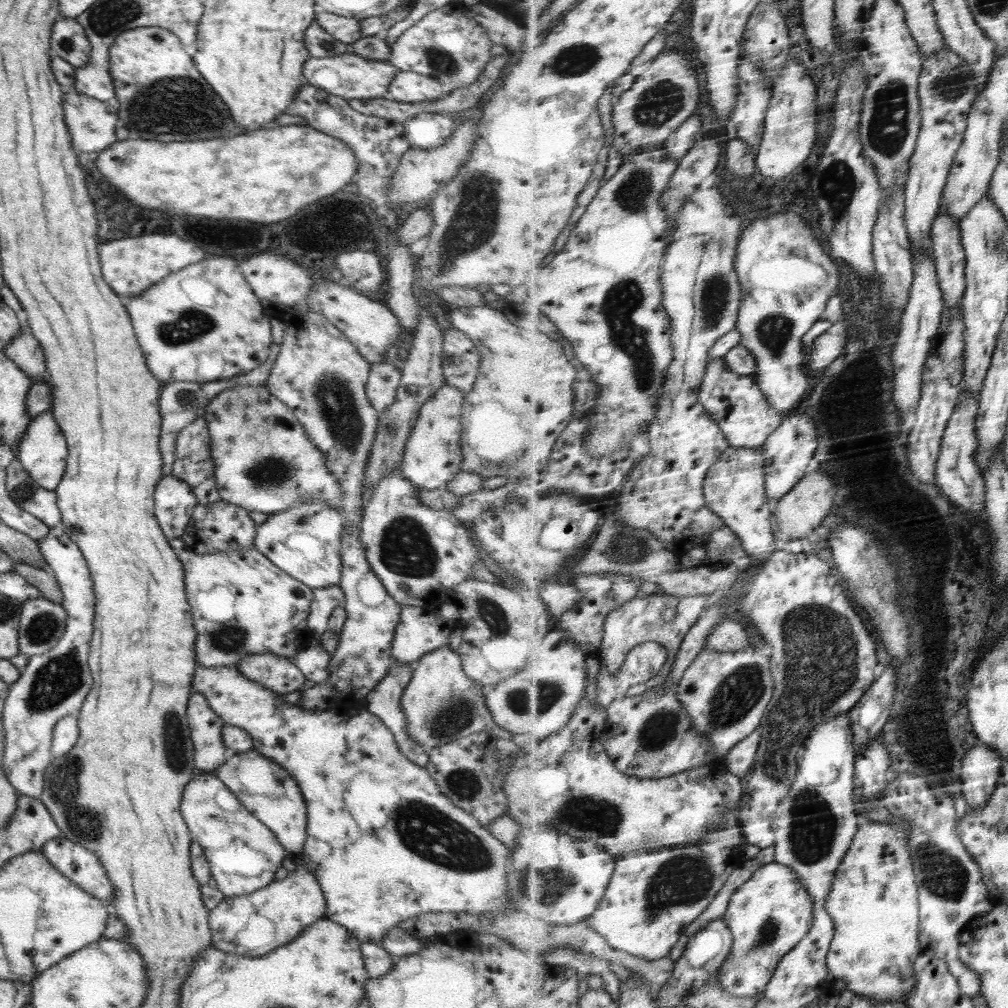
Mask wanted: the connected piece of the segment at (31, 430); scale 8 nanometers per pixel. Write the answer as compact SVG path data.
M42 414L35 416L31 420L25 435L16 445L15 451L18 461L20 461L29 477L42 489L55 492L62 476L64 476L69 452L65 436L62 434L61 428L54 420L53 415Z

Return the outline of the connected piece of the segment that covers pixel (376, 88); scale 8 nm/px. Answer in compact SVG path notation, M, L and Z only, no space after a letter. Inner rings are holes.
M348 52L336 57L310 57L303 64L303 78L306 84L312 84L334 96L347 100L377 99L383 97L389 89L391 80L400 71L389 61L372 61L356 53Z

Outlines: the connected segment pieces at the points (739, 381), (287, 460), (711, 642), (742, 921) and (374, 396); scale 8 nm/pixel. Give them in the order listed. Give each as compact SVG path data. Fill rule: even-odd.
M725 356L714 358L709 363L709 371L705 382L701 386L700 401L705 405L713 417L721 425L721 429L728 436L732 452L738 448L759 448L764 446L769 438L785 422L786 414L778 412L770 404L769 397L761 389L756 375L738 374L729 367Z
M265 385L238 386L219 392L204 408L210 435L210 452L214 462L214 475L220 498L249 512L267 515L284 512L304 501L320 501L334 510L342 511L342 490L328 472L325 456L305 435L303 426L290 407L278 400ZM260 426L268 426L268 442L272 447L274 462L266 462L262 454L262 444L254 436Z
M737 619L724 621L716 626L708 637L706 648L722 651L739 651L750 647L752 640L748 634L748 626Z
M774 861L761 866L760 870L755 872L751 879L733 894L728 912L723 918L728 920L729 927L733 929L734 936L737 938L737 943L734 944L734 954L722 968L719 982L730 994L758 996L769 988L774 976L777 975L778 968L781 967L781 961L809 935L814 926L814 919L816 919L816 900L805 885L801 873L790 865Z
M392 363L371 364L365 393L370 404L379 412L396 400L397 388L401 381L401 368Z

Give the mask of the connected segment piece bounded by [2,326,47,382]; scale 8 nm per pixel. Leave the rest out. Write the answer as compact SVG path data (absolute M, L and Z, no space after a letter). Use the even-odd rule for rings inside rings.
M26 326L22 330L20 329L19 335L15 336L2 351L33 382L45 380L47 366L45 365L45 356L42 347L38 340L32 336L31 330L28 330Z

